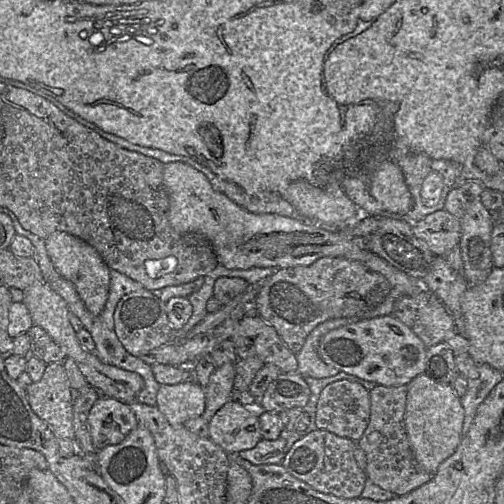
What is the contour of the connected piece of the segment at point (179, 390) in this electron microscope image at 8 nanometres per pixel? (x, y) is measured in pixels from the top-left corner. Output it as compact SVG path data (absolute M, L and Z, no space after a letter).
M194 380L160 386L156 407L172 425L184 425L192 418L202 416L206 406L205 388Z

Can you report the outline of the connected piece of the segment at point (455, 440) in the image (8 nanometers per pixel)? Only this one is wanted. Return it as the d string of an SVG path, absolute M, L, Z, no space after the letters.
M425 373L407 384L405 425L409 442L418 464L429 474L436 473L440 464L458 448L462 438L464 408L451 384L439 383Z

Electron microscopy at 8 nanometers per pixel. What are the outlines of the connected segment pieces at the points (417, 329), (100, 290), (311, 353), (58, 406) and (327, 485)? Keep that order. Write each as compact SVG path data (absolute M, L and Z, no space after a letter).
M428 290L415 296L401 296L394 304L391 313L408 326L425 344L426 347L443 342L448 332L455 332L455 322L442 302Z
M55 232L45 239L49 258L59 275L73 283L80 299L92 315L99 315L107 301L110 269L94 247L66 232Z
M359 318L330 319L319 324L306 338L301 350L296 354L297 372L304 377L316 379L335 376L340 371L327 365L318 355L318 347L322 337L331 330L357 321Z
M63 362L48 364L42 378L27 388L27 397L34 413L47 423L58 444L62 457L77 455L77 441L73 428L73 395Z
M317 429L296 441L287 451L281 465L295 478L318 492L343 499L358 498L364 489L367 476L355 458L356 445L356 442L349 438Z

